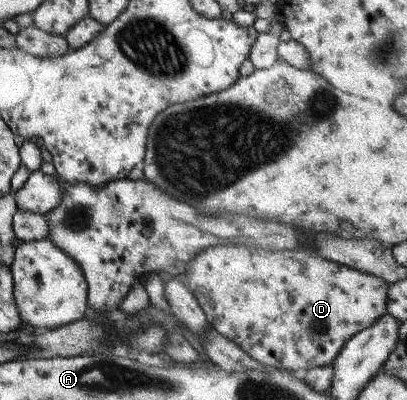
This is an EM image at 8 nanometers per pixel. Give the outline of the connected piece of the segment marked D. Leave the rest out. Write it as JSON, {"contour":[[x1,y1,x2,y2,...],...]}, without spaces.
{"contour":[[229,243,221,246,207,246,206,249,203,249,190,259,186,266,185,273,183,273,181,278,188,290,195,297,197,303,199,303,199,307,201,307,201,311,203,311,210,328,217,331,217,334,221,335,221,337,225,337,225,339,229,339,231,343,235,343,248,357,261,363,262,366,271,369,281,369,287,372,297,371,297,369,304,369,307,371,315,367,332,365,341,347,343,347,353,335,356,335,359,331,367,327,371,327,377,319,386,315,386,294,388,285,383,279,346,267,345,265,340,265,339,263,334,263,333,261,328,261,306,250,269,251,269,249,247,248,244,245,236,246,235,244]]}

